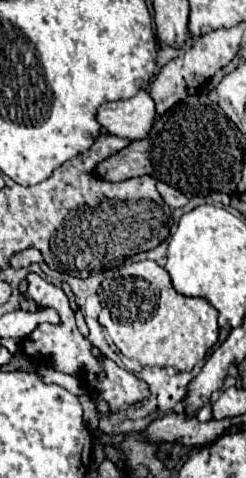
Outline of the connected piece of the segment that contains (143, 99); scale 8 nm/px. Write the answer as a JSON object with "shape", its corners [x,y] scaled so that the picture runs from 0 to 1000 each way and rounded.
{"shape":[[[565,190],[508,211],[419,215],[394,232],[394,253],[427,278],[508,287],[524,295],[581,291],[630,249],[630,215],[598,190]]]}

